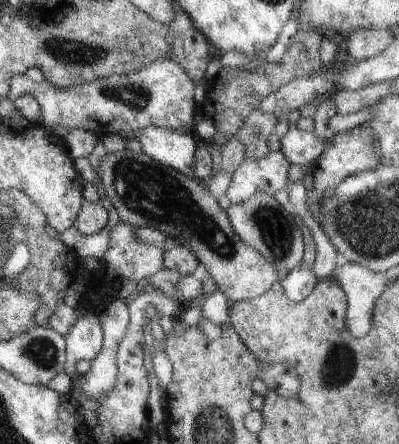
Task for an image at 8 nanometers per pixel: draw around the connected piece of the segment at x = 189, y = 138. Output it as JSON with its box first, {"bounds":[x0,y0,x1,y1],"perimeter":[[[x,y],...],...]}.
{"bounds":[137,125,200,176],"perimeter":[[[145,125],[137,130],[140,152],[185,176],[191,176],[195,149],[200,142],[194,134],[185,135],[157,125]]]}

